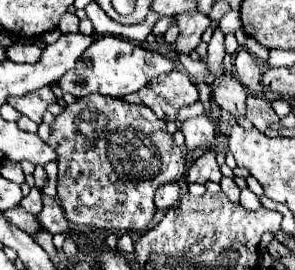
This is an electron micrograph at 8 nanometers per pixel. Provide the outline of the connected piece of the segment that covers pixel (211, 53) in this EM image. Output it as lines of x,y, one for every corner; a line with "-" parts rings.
216,29
210,43
208,43
208,55
206,55
208,69
214,77
220,77
224,73
224,67
222,67
224,55
226,55
226,51
224,51
224,33
220,29

